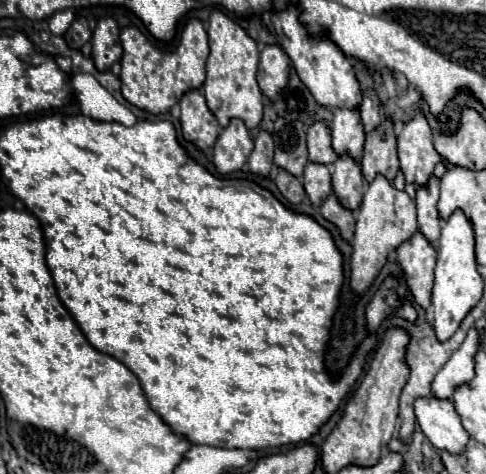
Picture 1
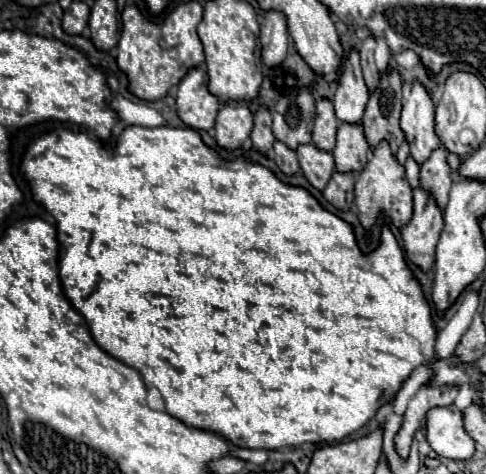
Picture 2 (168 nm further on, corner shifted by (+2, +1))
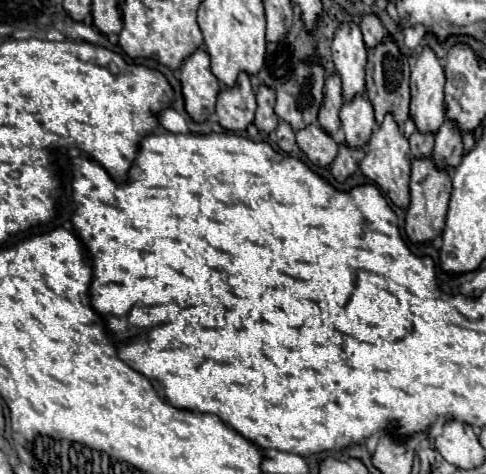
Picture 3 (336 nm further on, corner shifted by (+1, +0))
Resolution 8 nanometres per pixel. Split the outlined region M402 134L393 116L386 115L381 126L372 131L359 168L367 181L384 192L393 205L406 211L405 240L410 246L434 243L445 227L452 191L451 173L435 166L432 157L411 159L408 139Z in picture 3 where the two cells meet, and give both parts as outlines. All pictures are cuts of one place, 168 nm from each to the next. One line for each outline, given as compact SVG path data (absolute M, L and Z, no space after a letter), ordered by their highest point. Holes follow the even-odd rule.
M386 115L381 126L372 131L372 136L364 147L365 155L359 168L369 183L384 192L393 205L405 211L410 204L411 154L408 139L402 134L401 127L394 123L393 116Z
M432 157L411 159L411 177L409 183L410 204L406 209L405 240L413 244L428 244L443 233L451 198L451 173L435 166Z

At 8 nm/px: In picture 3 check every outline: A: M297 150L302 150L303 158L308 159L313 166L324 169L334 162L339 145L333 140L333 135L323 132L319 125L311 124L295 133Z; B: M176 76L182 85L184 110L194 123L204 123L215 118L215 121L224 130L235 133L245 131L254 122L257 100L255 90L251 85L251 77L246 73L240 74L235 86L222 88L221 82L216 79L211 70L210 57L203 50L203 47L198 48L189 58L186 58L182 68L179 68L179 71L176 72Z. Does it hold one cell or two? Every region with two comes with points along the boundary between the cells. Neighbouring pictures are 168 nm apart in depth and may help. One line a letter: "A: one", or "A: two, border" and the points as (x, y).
A: one
B: two, border (222, 88), (216, 96), (214, 106), (215, 117)

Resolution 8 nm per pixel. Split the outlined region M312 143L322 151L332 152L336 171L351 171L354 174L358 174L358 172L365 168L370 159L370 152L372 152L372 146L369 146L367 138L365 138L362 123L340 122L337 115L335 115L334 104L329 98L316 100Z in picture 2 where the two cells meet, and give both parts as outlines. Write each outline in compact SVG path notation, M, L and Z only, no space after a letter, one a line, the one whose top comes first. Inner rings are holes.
M329 98L316 100L316 115L312 130L312 143L322 151L333 152L337 127L340 121L335 115L334 104Z
M340 122L337 127L336 144L333 148L335 170L358 174L369 162L372 146L365 138L362 123Z

